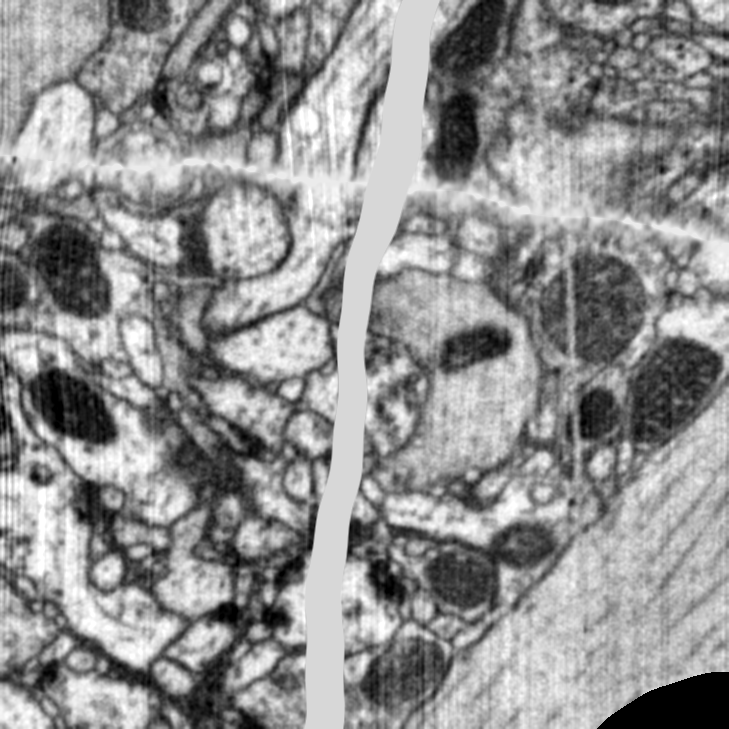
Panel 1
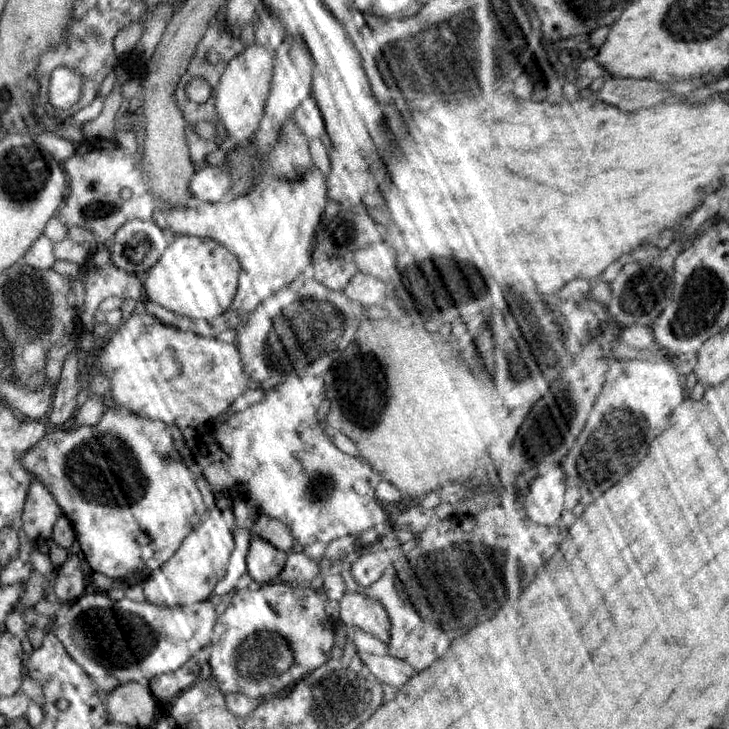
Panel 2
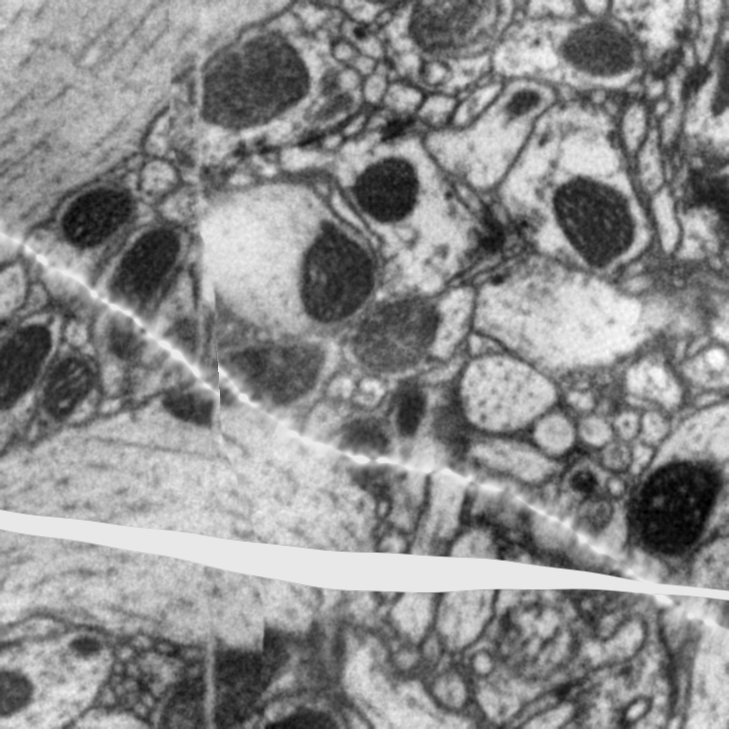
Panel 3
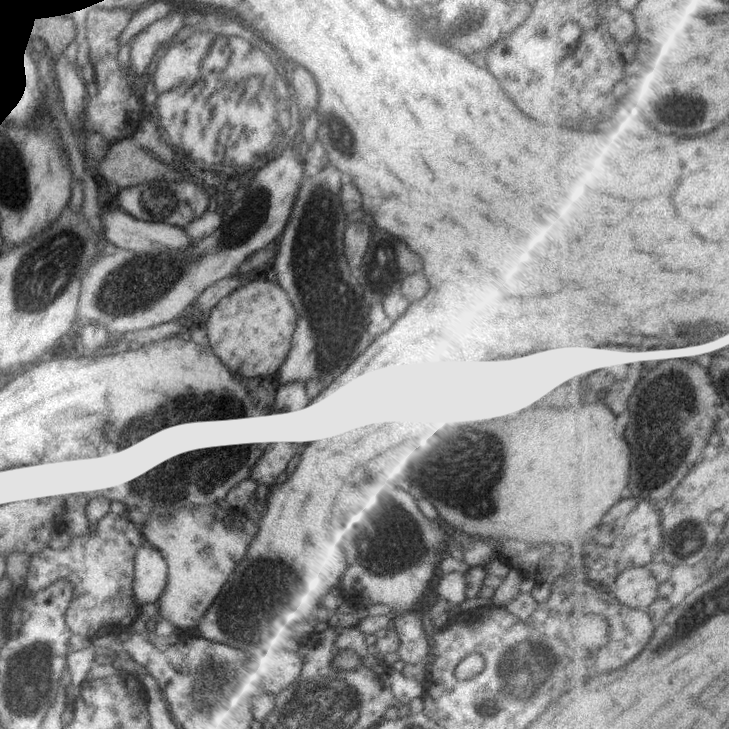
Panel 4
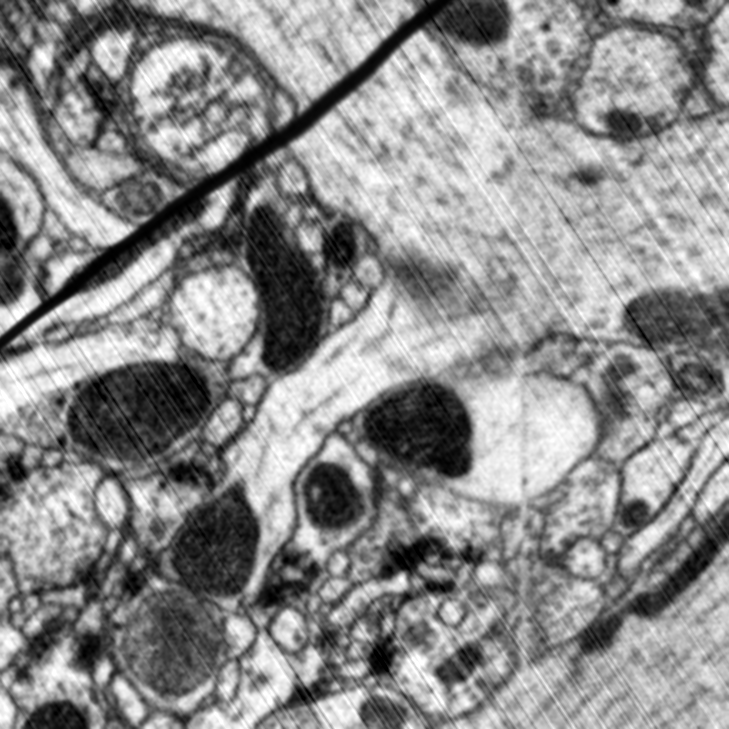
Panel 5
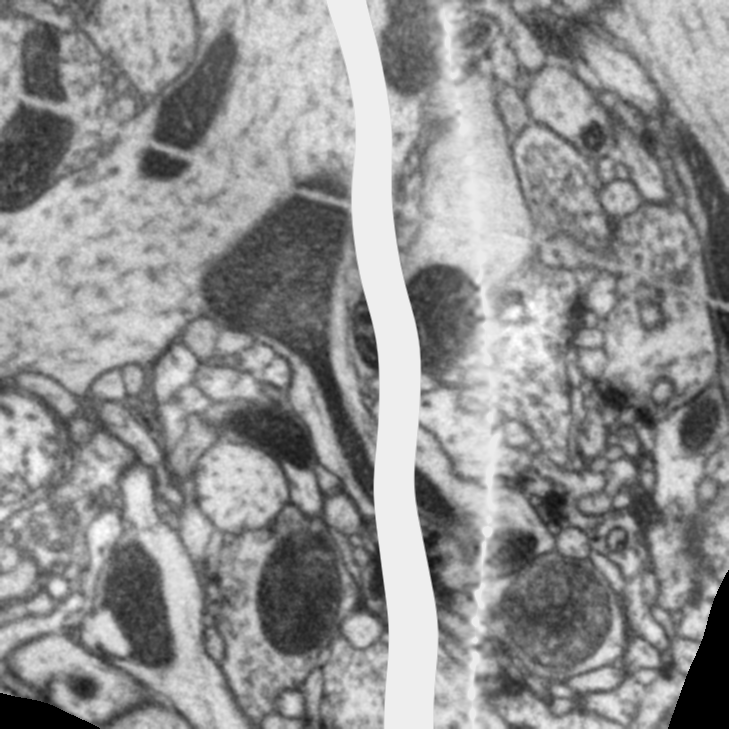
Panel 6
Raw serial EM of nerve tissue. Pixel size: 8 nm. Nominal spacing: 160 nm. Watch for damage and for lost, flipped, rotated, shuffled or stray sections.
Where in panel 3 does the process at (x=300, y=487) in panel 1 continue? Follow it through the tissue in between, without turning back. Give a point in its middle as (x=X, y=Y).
(x=438, y=109)

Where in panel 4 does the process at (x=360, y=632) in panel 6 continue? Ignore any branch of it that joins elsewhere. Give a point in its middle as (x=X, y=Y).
(x=149, y=579)

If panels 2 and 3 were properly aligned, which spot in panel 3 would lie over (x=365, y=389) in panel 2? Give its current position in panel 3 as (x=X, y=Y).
(x=335, y=280)

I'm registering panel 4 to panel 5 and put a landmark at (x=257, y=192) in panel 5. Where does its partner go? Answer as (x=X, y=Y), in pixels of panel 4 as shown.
(x=298, y=214)

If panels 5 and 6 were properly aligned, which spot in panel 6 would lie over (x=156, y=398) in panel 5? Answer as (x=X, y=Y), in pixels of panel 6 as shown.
(x=298, y=568)

